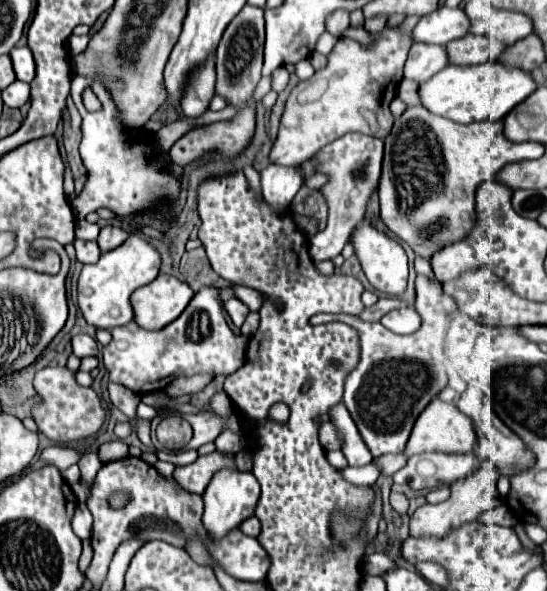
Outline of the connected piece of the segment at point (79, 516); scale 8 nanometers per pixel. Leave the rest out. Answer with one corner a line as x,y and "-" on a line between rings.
79,504
73,516
73,530
81,540
89,540
91,536
91,526
93,526
93,516
85,504

